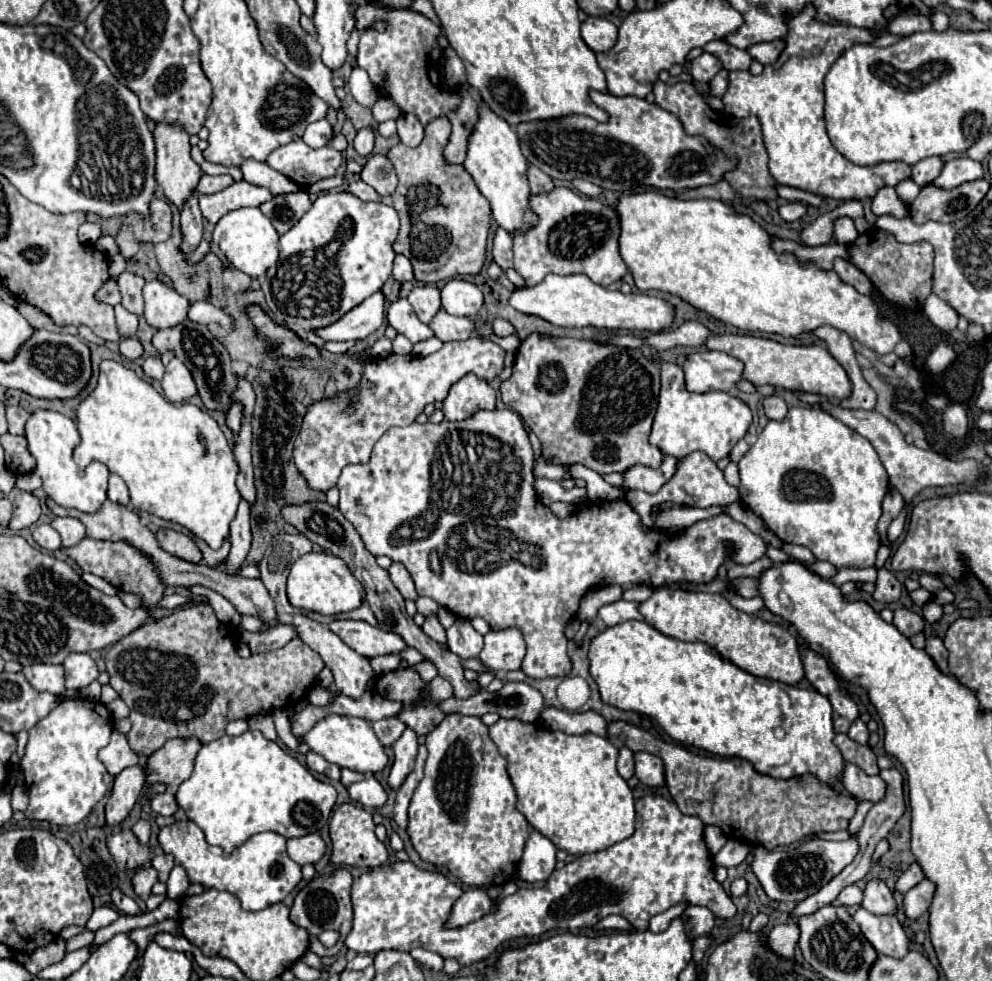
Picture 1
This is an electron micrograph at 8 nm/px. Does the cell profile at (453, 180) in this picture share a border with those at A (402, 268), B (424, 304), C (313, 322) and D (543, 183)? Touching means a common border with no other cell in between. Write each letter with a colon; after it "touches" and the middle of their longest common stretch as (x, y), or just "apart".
A: touches (409, 261)
B: touches (431, 283)
C: touches (386, 204)
D: apart

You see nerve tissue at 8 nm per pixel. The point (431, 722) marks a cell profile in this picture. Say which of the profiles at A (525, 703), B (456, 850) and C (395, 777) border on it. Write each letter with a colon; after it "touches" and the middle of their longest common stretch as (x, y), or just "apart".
A: touches (440, 708)
B: touches (436, 725)
C: touches (412, 730)

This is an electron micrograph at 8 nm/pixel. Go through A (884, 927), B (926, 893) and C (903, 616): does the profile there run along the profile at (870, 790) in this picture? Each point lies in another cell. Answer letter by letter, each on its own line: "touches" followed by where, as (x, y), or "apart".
A: apart
B: apart
C: apart

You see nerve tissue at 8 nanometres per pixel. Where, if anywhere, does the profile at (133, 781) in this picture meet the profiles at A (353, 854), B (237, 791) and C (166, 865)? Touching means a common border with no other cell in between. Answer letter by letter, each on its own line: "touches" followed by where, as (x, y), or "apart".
A: apart
B: apart
C: apart

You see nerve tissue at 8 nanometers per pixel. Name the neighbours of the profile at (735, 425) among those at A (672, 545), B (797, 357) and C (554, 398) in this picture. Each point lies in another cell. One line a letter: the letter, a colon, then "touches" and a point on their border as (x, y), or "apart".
A: apart
B: apart
C: touches (655, 412)

